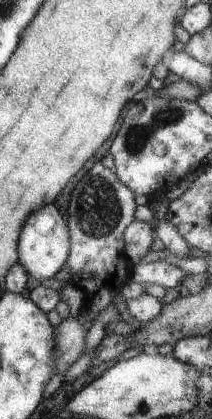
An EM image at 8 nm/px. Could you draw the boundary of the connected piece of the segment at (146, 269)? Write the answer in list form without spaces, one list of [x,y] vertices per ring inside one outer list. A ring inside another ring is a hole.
[[[158,260],[150,263],[139,262],[136,266],[133,265],[130,279],[142,285],[153,285],[153,283],[156,283],[164,288],[169,287],[169,289],[173,289],[189,275],[174,264]]]

